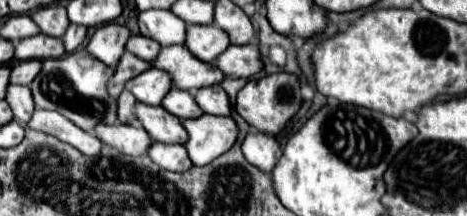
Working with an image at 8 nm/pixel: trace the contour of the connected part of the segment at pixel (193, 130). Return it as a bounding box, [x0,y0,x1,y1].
[181,116,237,166]

